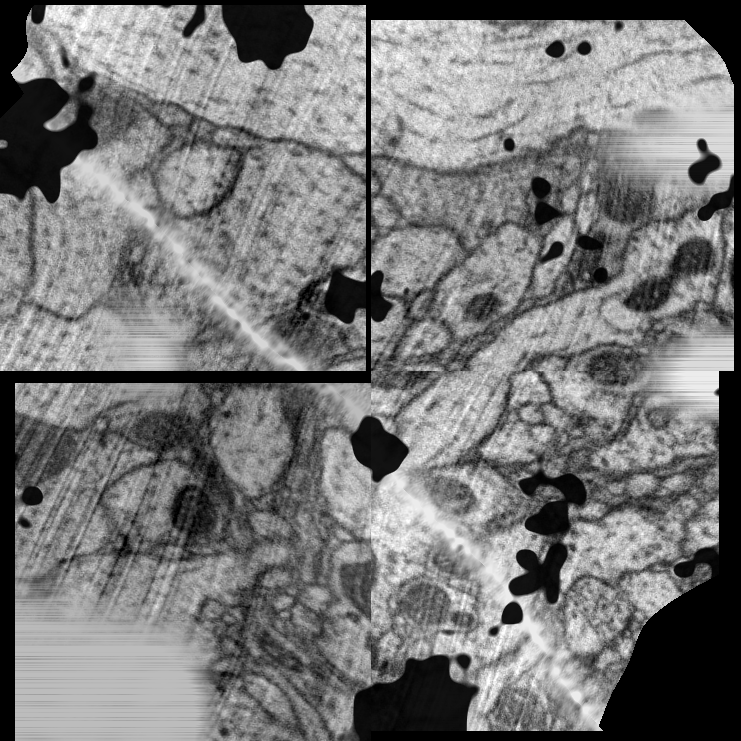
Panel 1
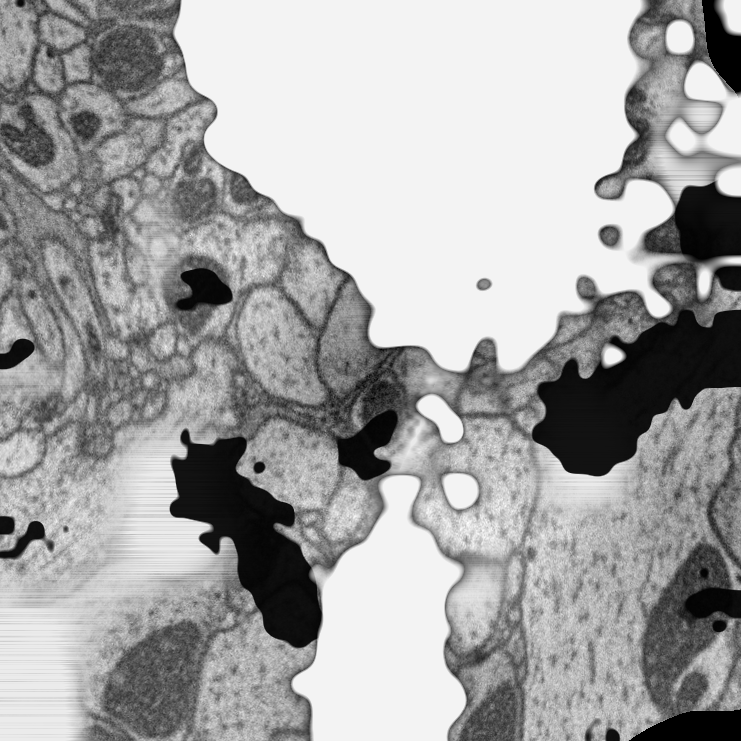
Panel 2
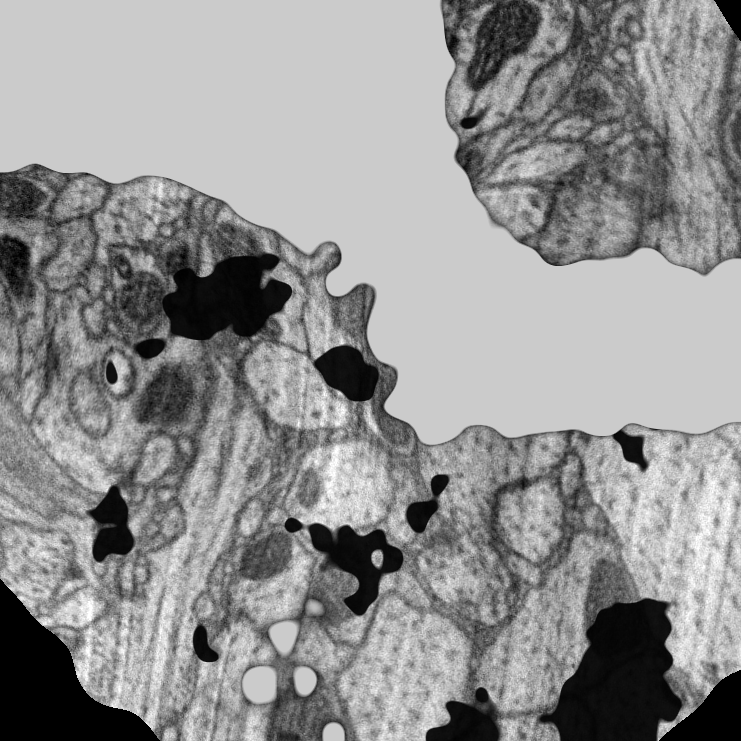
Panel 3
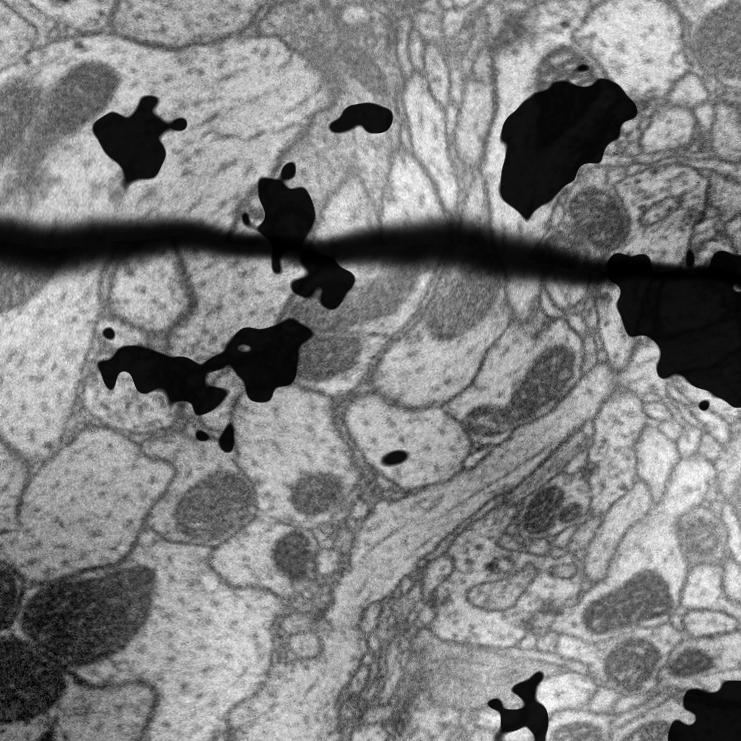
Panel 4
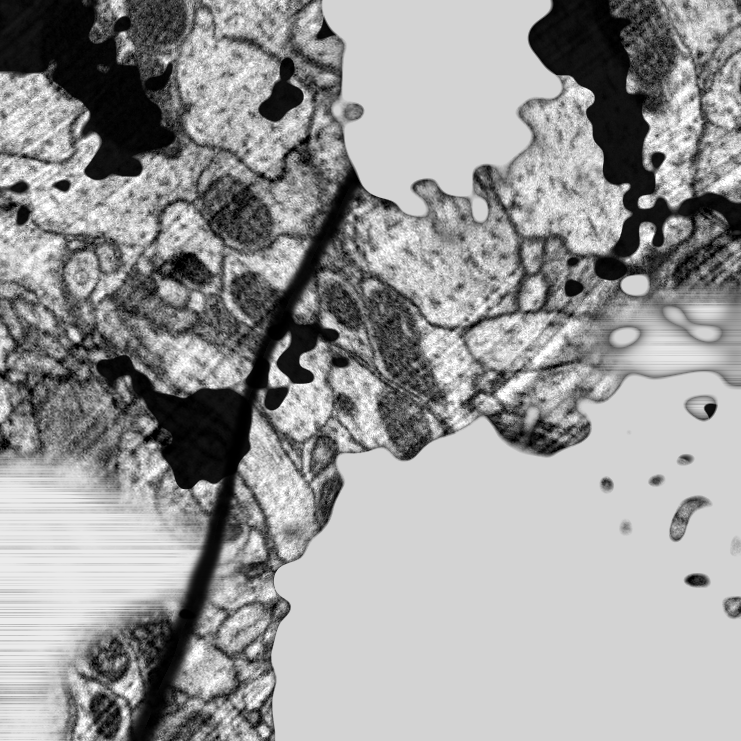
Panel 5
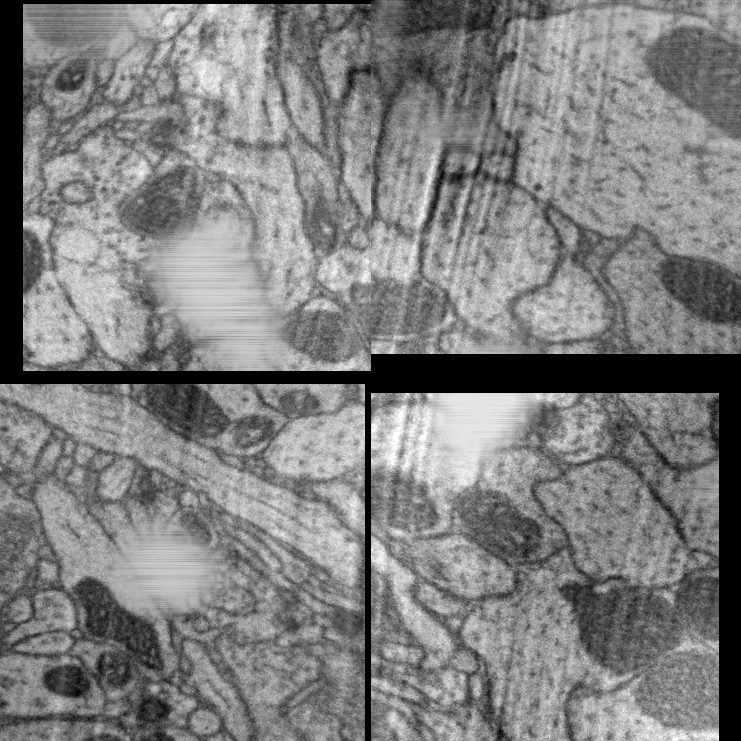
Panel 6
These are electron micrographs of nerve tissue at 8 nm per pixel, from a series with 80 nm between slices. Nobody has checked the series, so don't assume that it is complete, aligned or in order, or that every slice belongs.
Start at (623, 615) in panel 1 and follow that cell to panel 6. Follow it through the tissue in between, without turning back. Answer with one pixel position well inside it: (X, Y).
(17, 434)

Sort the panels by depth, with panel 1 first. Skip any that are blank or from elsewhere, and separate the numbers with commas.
1, 2, 3, 4, 5, 6

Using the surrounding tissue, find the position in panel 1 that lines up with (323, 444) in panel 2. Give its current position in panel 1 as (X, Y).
(290, 404)

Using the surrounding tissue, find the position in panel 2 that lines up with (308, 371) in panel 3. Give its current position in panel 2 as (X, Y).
(309, 342)

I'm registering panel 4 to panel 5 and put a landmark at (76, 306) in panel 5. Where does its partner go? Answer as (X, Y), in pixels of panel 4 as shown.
(340, 657)

